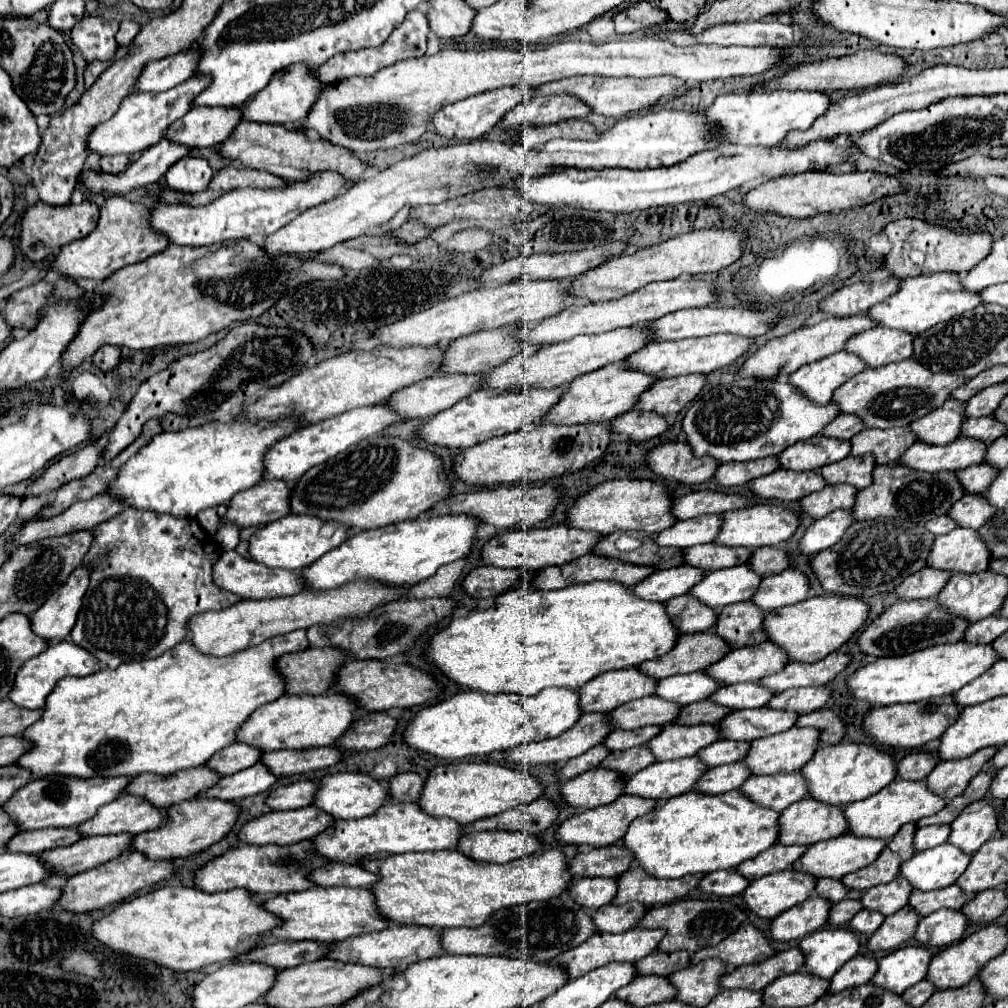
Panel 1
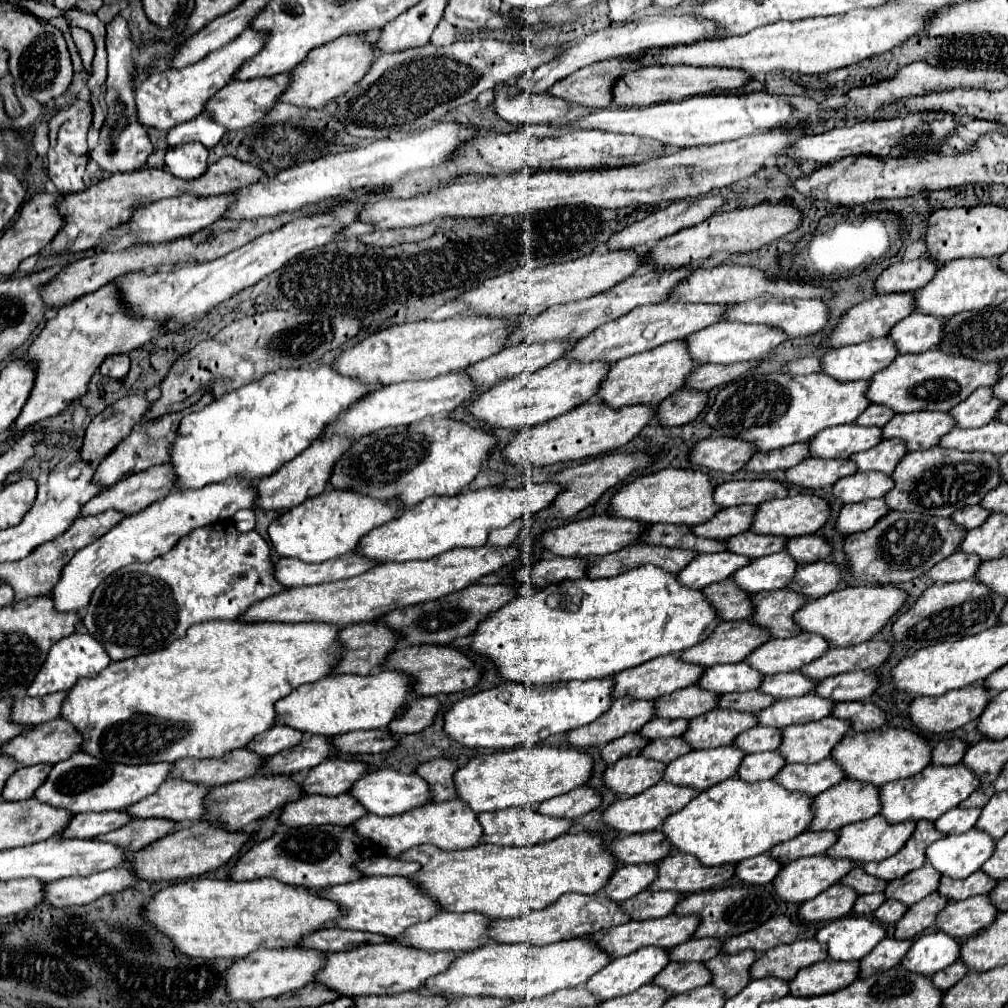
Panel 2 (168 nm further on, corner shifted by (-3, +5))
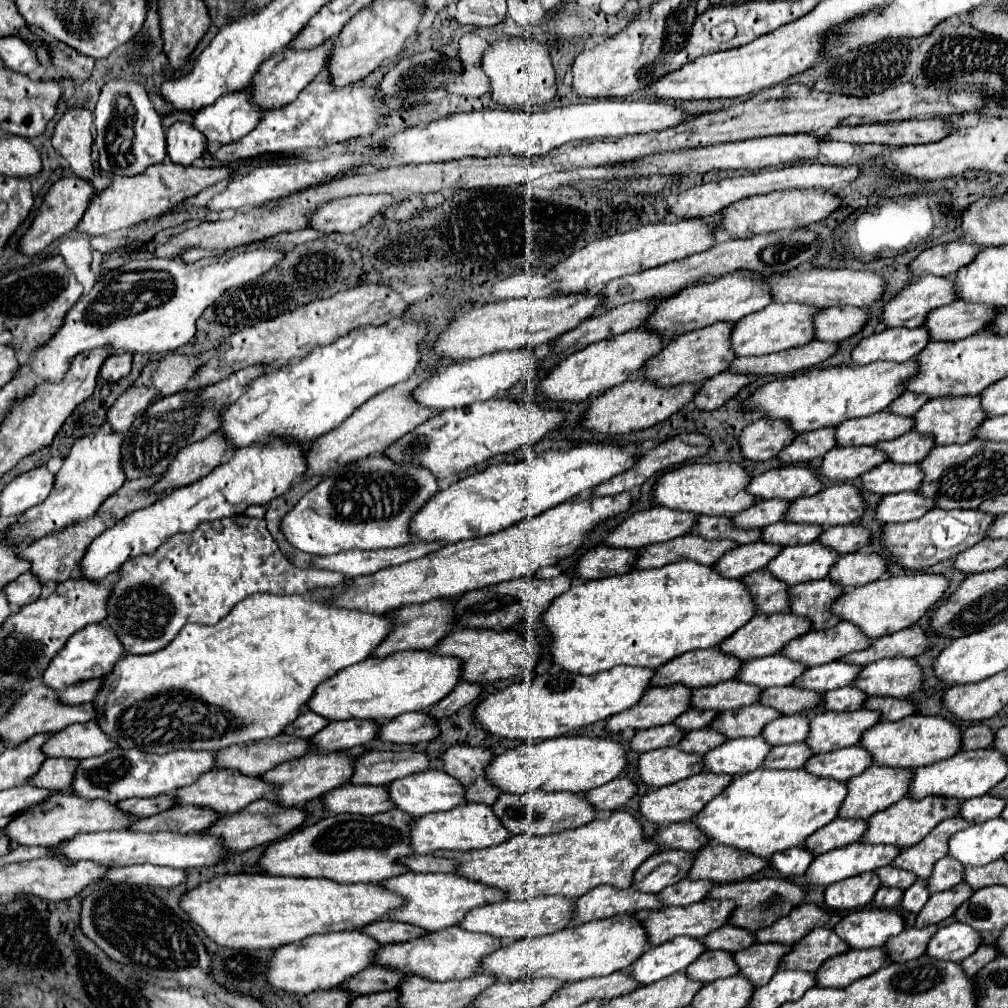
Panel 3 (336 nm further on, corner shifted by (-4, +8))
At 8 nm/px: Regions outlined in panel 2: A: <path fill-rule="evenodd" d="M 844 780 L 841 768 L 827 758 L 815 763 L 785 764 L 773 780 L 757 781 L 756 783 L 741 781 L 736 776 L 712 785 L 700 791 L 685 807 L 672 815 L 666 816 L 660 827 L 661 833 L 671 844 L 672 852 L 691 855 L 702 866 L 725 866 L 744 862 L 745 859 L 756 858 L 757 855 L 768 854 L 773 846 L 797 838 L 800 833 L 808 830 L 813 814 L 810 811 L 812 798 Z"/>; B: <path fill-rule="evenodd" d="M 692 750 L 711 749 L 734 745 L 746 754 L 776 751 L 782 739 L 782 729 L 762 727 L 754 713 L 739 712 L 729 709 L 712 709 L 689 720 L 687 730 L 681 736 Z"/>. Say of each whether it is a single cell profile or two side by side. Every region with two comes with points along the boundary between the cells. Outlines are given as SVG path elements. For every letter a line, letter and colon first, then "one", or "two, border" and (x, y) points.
A: two, border (771, 780), (774, 780), (790, 792), (798, 791), (807, 794), (811, 798)
B: two, border (758, 724), (742, 731), (732, 743)

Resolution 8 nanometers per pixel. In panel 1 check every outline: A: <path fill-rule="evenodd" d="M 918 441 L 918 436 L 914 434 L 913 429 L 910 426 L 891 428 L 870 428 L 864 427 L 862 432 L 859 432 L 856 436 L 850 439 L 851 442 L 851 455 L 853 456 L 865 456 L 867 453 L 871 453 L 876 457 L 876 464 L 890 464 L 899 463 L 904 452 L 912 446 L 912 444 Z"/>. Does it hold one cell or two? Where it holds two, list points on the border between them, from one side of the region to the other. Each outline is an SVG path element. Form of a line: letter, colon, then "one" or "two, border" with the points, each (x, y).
A: one

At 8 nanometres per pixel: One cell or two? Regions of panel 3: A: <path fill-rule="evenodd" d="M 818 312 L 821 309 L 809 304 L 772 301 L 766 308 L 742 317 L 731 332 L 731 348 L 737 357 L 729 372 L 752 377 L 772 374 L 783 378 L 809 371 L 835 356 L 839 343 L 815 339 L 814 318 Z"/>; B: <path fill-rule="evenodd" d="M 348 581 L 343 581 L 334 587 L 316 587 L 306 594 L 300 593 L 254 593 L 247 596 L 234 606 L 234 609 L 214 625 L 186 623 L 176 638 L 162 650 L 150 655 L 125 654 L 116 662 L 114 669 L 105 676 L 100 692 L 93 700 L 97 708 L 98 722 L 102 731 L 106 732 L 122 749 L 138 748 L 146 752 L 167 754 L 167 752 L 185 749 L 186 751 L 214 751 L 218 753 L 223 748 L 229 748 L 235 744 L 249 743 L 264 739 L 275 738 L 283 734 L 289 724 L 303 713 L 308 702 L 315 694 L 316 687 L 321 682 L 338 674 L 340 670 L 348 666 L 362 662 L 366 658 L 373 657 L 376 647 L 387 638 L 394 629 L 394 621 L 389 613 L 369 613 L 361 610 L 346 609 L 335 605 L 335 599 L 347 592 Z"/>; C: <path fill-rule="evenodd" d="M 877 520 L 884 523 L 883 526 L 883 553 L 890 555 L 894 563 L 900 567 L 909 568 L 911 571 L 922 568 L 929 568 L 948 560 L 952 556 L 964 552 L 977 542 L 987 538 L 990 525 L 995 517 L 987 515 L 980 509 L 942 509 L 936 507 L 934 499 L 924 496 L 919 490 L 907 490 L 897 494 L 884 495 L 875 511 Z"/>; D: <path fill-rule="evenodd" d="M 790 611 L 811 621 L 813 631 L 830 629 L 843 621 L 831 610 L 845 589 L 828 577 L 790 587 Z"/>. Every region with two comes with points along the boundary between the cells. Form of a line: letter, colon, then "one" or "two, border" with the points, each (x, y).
A: two, border (814, 339), (802, 345), (781, 349), (773, 353), (737, 357)
B: one
C: two, border (935, 507), (932, 507), (916, 519), (884, 524)
D: one

